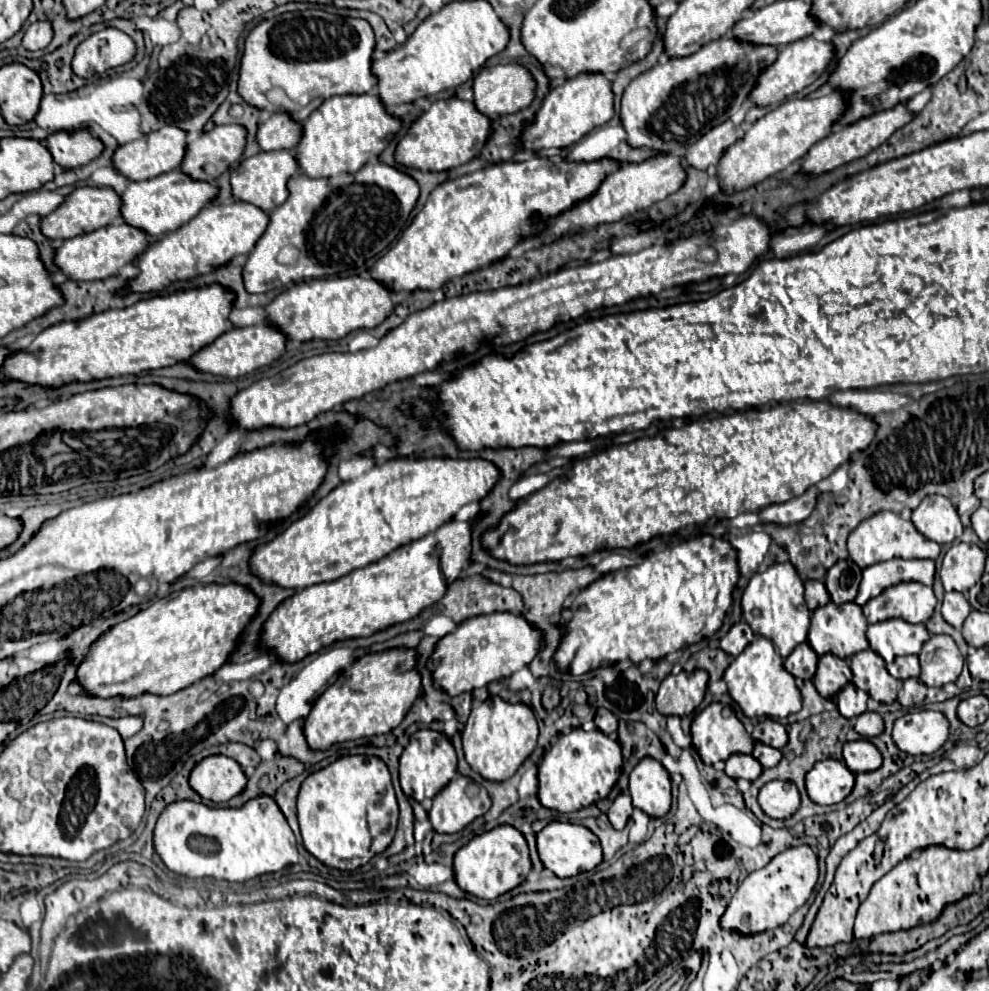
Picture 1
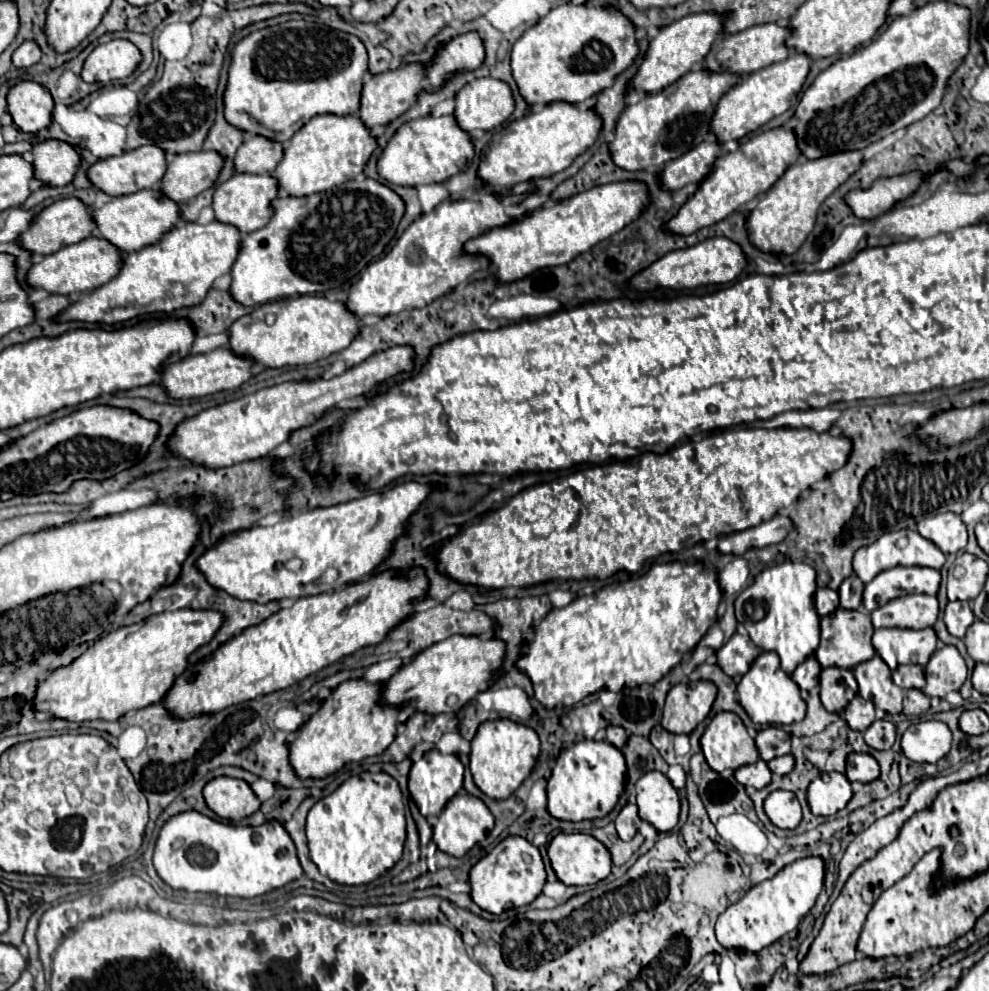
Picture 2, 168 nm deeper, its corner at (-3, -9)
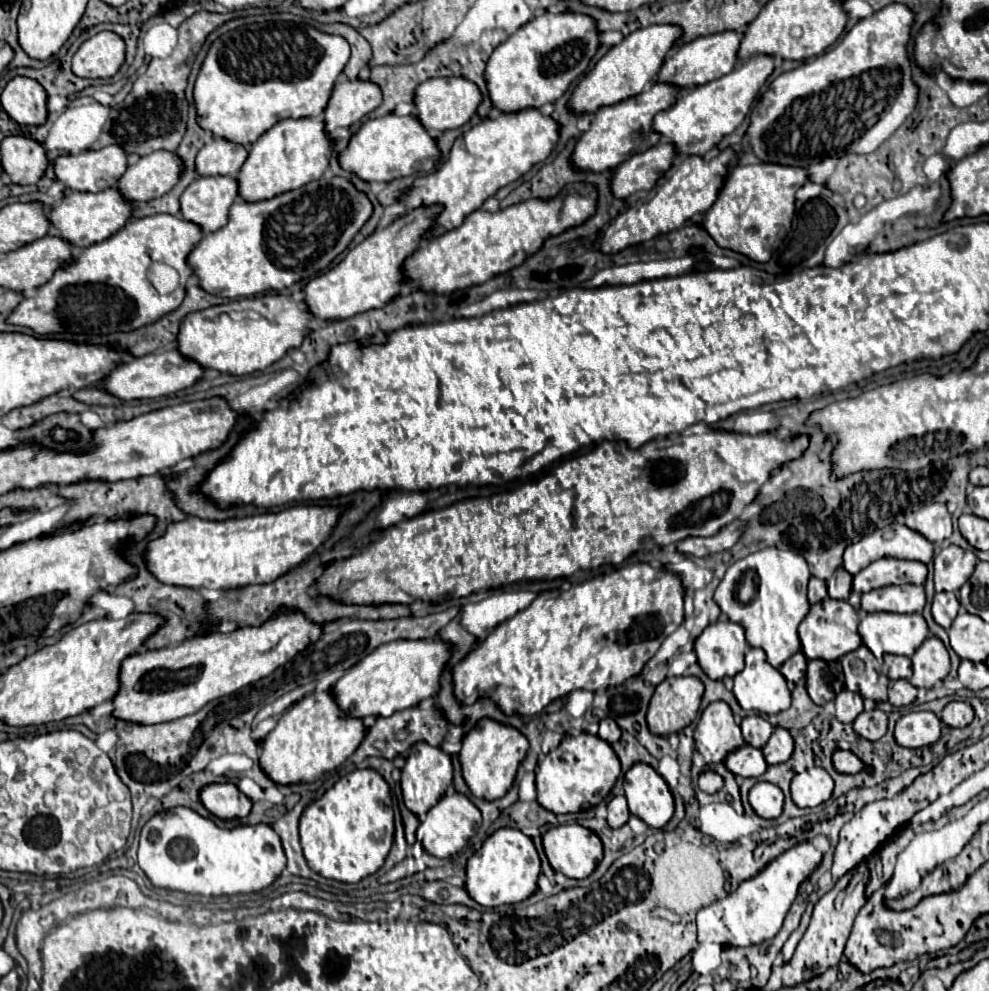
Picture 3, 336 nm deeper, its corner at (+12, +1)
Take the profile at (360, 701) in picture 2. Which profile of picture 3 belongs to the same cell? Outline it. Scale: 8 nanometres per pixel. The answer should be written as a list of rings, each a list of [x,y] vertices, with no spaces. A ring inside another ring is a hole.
[[[313,692],[287,710],[269,736],[261,742],[261,768],[273,780],[281,784],[293,782],[313,782],[323,772],[335,770],[349,758],[365,738],[363,718],[345,716],[335,696],[327,692]]]

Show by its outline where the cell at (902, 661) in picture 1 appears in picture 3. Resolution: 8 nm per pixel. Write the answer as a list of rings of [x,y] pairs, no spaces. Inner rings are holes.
[[[889,654],[889,656],[885,656],[885,664],[887,664],[887,676],[891,680],[897,680],[897,678],[909,680],[911,678],[911,658]]]

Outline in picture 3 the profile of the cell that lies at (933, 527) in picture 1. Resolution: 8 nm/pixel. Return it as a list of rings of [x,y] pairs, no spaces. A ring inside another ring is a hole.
[[[927,504],[917,512],[911,512],[905,524],[923,534],[929,542],[943,542],[951,536],[951,514],[947,512],[945,504]]]

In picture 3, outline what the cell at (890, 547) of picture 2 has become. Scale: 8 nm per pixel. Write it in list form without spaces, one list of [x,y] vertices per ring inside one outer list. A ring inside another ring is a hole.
[[[897,524],[897,530],[891,526],[879,528],[845,548],[843,566],[849,574],[857,574],[861,568],[883,556],[929,564],[933,558],[933,544],[903,524]]]

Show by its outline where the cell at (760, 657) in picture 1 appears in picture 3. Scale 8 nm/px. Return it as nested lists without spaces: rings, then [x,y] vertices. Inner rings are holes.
[[[751,648],[745,654],[745,668],[733,676],[733,694],[743,710],[755,710],[759,714],[779,714],[791,706],[791,692],[787,680],[777,668],[767,662],[767,656],[761,648]]]

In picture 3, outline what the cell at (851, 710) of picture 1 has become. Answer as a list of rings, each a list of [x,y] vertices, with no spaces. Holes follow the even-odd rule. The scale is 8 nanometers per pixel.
[[[843,688],[835,696],[835,708],[837,708],[839,722],[853,722],[863,712],[863,696]]]

